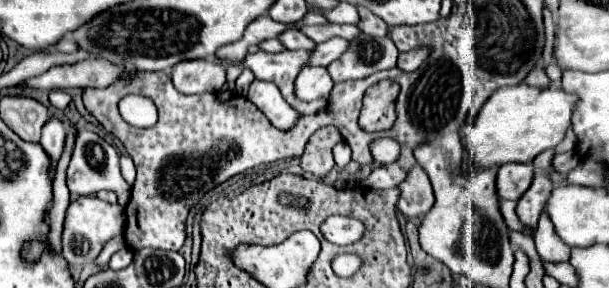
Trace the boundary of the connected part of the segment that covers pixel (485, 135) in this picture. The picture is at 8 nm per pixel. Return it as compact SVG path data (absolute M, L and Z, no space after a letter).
M519 83L519 85L497 89L481 107L481 111L477 113L477 119L473 123L467 123L463 129L469 163L475 165L477 169L485 169L491 165L499 167L503 163L531 163L541 151L553 149L555 145L563 141L567 129L571 127L571 115L573 115L575 105L577 105L577 95L567 93L555 85L531 87L527 83Z

